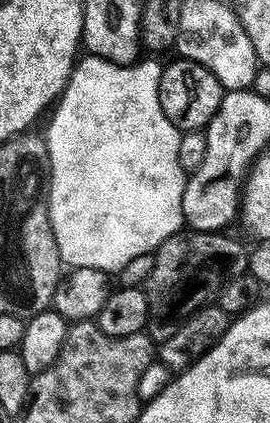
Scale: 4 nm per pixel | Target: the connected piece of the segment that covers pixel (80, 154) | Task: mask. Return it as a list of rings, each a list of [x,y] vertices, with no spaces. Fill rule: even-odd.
[[[96,62],[86,65],[80,71],[75,85],[60,111],[61,123],[57,126],[57,131],[51,134],[54,156],[57,158],[57,182],[56,189],[59,191],[59,223],[61,235],[68,250],[69,261],[74,267],[81,270],[102,270],[111,272],[118,276],[124,276],[143,260],[160,258],[163,248],[171,244],[179,235],[186,233],[187,223],[185,220],[185,197],[189,187],[190,171],[183,168],[181,156],[181,131],[167,120],[167,112],[163,112],[161,103],[161,80],[155,73],[141,74],[132,70],[124,70],[115,64],[106,62]]]

